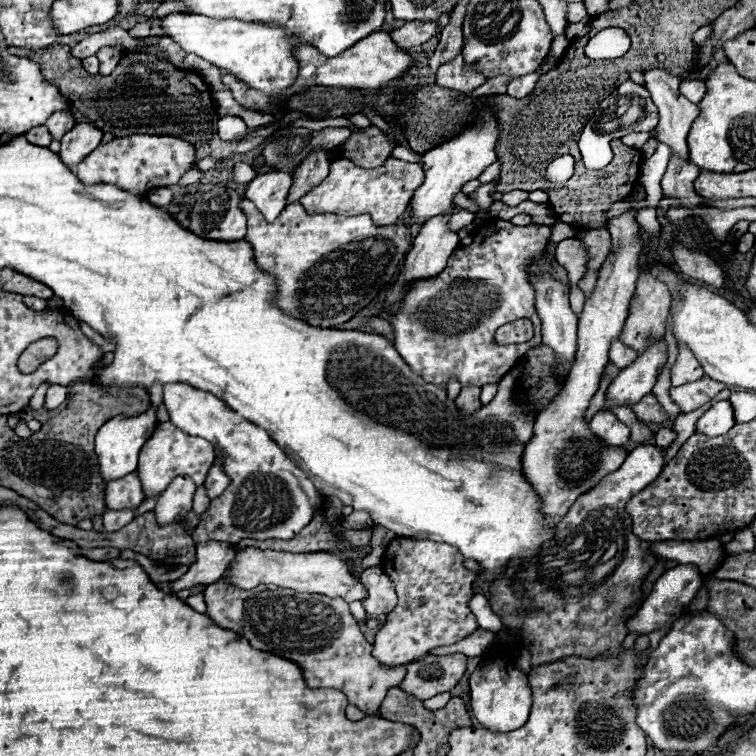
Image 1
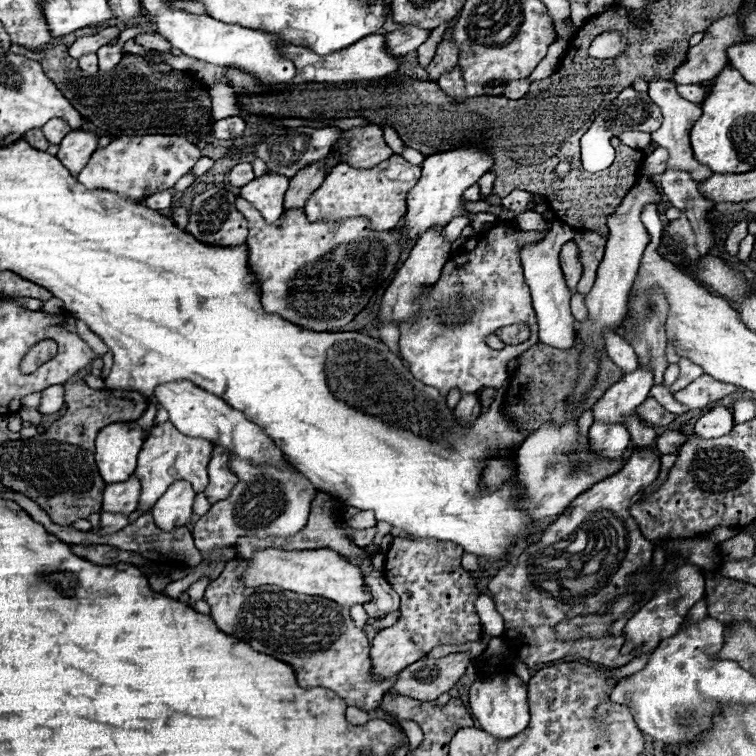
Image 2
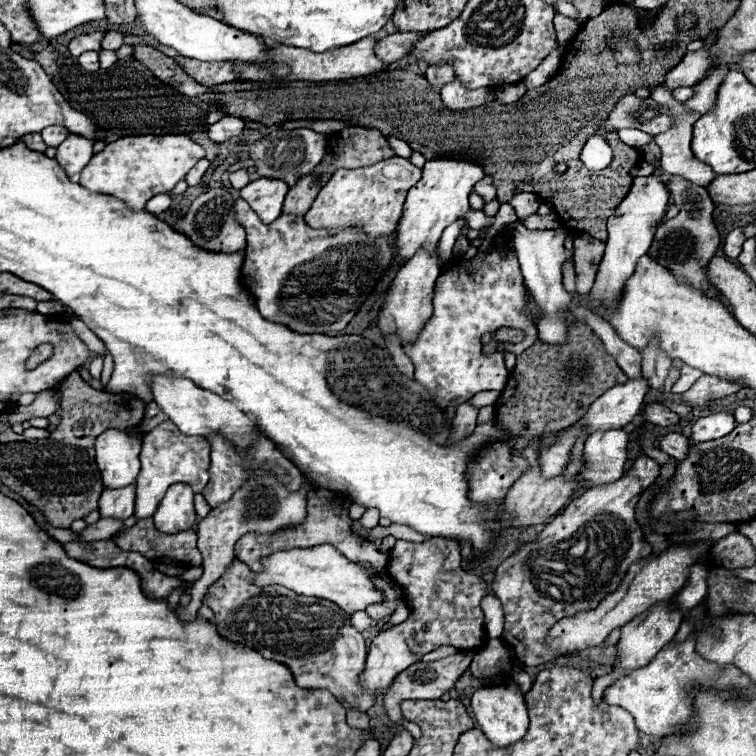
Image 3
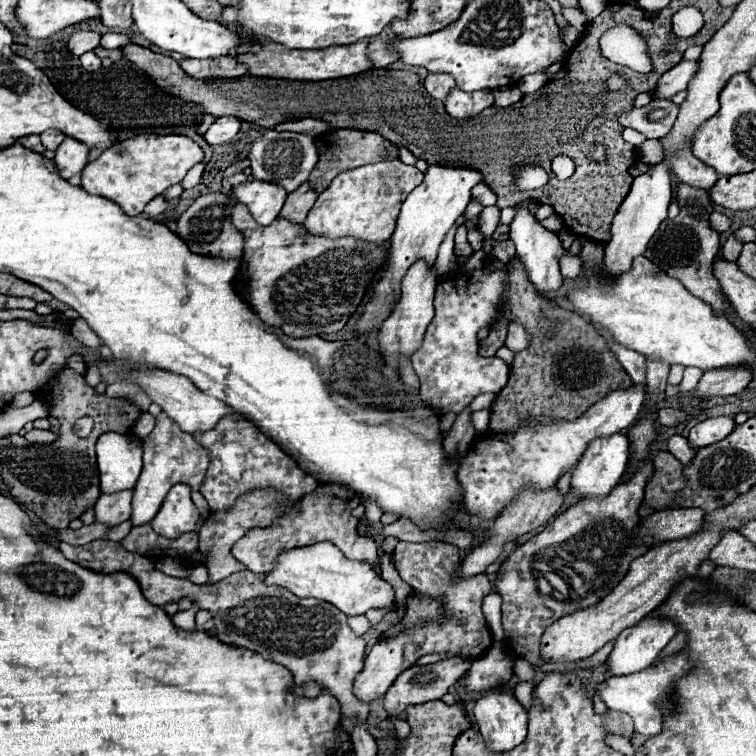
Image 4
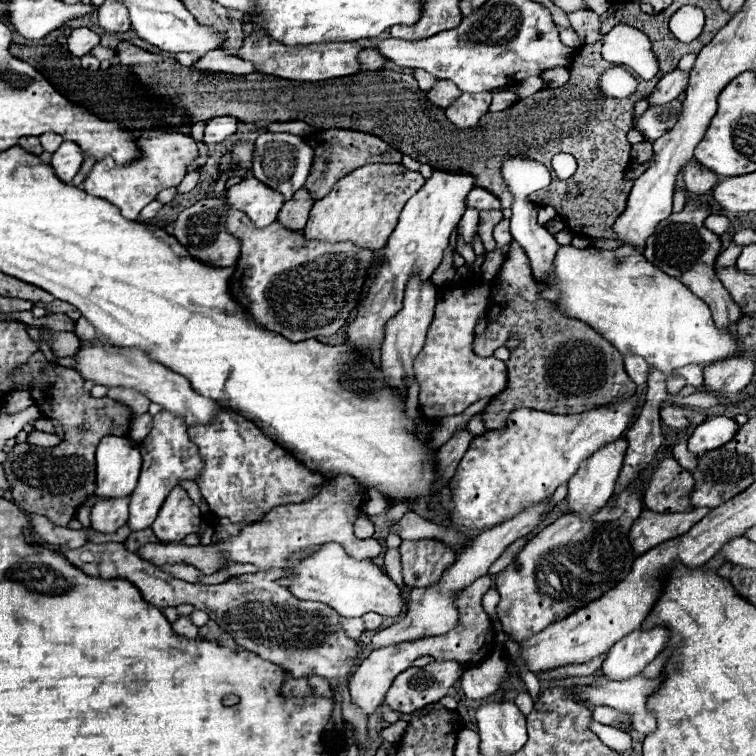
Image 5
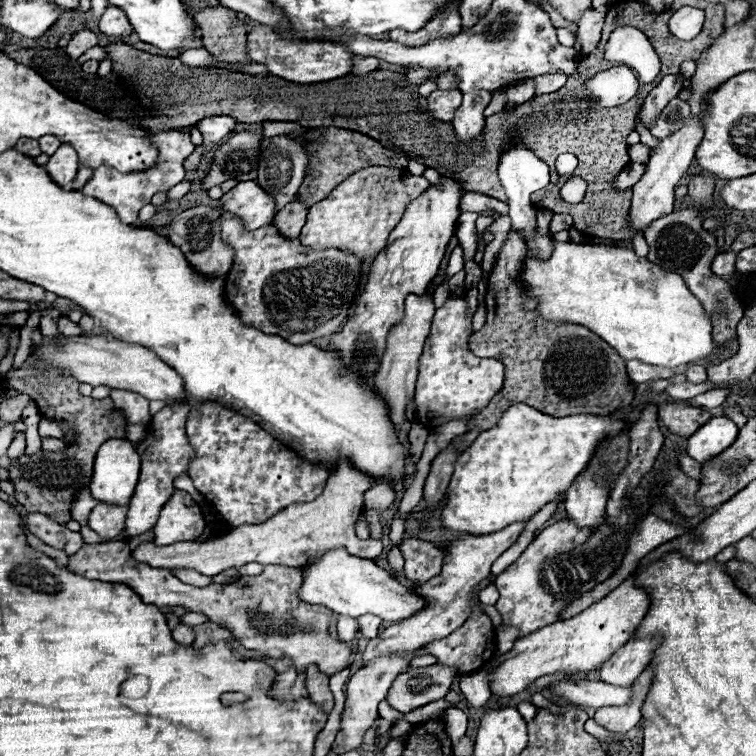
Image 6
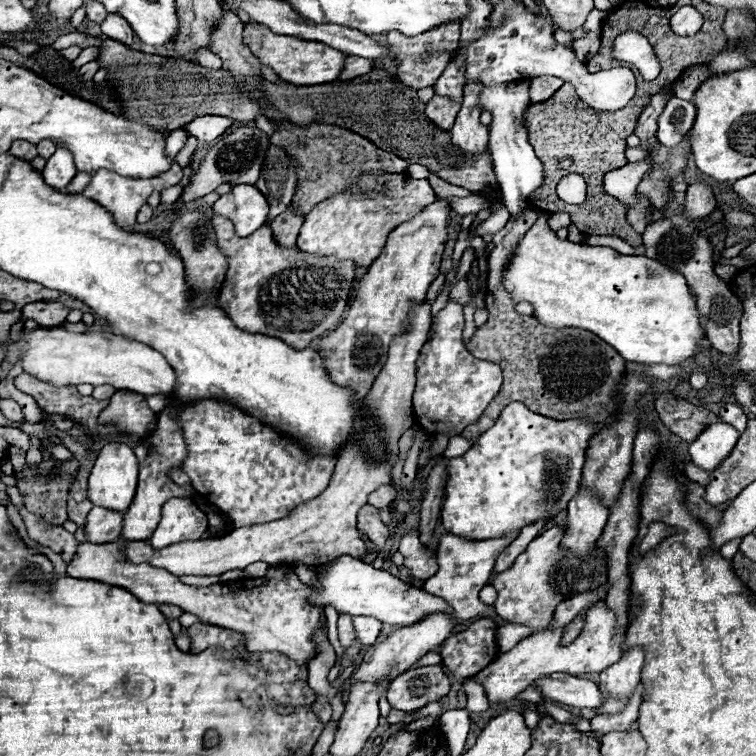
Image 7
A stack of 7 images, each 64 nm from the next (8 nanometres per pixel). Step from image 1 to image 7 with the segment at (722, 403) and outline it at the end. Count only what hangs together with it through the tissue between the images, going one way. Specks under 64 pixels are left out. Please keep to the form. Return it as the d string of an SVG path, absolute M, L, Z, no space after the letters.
M722 420L710 424L694 442L690 442L688 452L692 462L708 472L714 470L714 466L718 466L718 462L722 462L722 458L726 458L726 454L736 446L738 436L740 432Z

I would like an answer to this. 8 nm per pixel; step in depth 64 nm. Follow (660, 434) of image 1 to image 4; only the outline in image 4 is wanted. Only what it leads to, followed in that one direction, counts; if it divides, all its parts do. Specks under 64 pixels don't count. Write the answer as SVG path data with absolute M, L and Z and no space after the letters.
M678 434L668 438L668 452L672 456L676 456L682 464L686 464L686 462L690 462L690 458L694 458L694 450L690 448L688 440L684 436L678 436Z

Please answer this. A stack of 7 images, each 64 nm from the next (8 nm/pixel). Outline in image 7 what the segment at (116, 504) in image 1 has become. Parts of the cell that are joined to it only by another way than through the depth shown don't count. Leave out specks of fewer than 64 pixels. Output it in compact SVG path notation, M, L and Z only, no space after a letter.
M94 506L86 518L86 532L88 540L94 544L106 544L120 538L122 532L124 512L106 510L102 506Z

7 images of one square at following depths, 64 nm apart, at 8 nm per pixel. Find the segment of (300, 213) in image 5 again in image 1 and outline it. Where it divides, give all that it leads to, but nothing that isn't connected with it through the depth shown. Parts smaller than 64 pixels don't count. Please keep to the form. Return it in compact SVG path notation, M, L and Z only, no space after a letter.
M320 148L312 150L294 170L294 176L292 176L294 184L288 194L288 204L298 202L302 198L302 194L310 192L322 178L326 178L328 166L330 166L330 160L326 158L326 152Z

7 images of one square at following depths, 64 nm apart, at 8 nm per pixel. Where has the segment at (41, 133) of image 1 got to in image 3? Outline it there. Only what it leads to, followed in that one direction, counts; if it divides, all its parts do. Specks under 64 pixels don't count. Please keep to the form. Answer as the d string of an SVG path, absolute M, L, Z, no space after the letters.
M34 132L34 134L26 134L26 136L22 136L20 138L30 150L36 150L36 152L44 152L48 146L42 142L42 136L38 134L38 132Z

